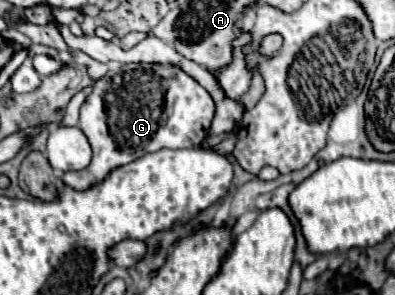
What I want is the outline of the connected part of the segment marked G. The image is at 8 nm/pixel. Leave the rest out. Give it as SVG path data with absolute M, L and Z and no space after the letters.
M126 63L120 65L116 71L108 71L102 79L94 83L92 93L84 101L80 109L80 129L88 137L94 157L92 163L82 171L68 171L62 175L62 181L74 189L86 189L98 181L102 181L114 167L126 165L146 153L154 153L158 149L170 147L200 147L202 141L208 137L210 123L214 117L214 101L210 93L198 85L188 73L184 73L176 65L160 65L160 63Z

